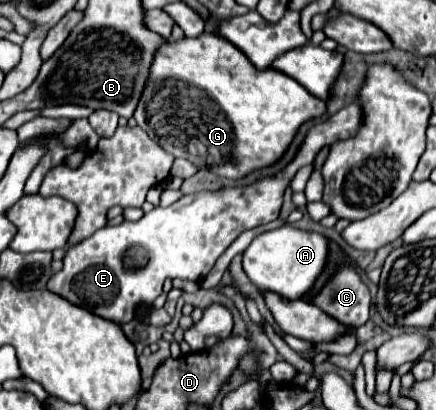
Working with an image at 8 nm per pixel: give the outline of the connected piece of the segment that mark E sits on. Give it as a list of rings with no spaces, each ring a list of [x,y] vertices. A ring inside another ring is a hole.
[[[353,102],[333,114],[327,122],[311,128],[297,156],[279,176],[261,180],[259,184],[247,188],[223,188],[217,192],[189,194],[167,208],[153,208],[137,222],[123,220],[119,226],[107,226],[95,232],[91,238],[67,248],[63,268],[49,278],[47,290],[105,320],[113,320],[117,324],[131,322],[139,304],[153,304],[163,292],[165,278],[203,280],[215,260],[241,232],[277,220],[283,190],[295,172],[301,166],[311,164],[323,146],[355,136],[361,124],[361,104]]]

